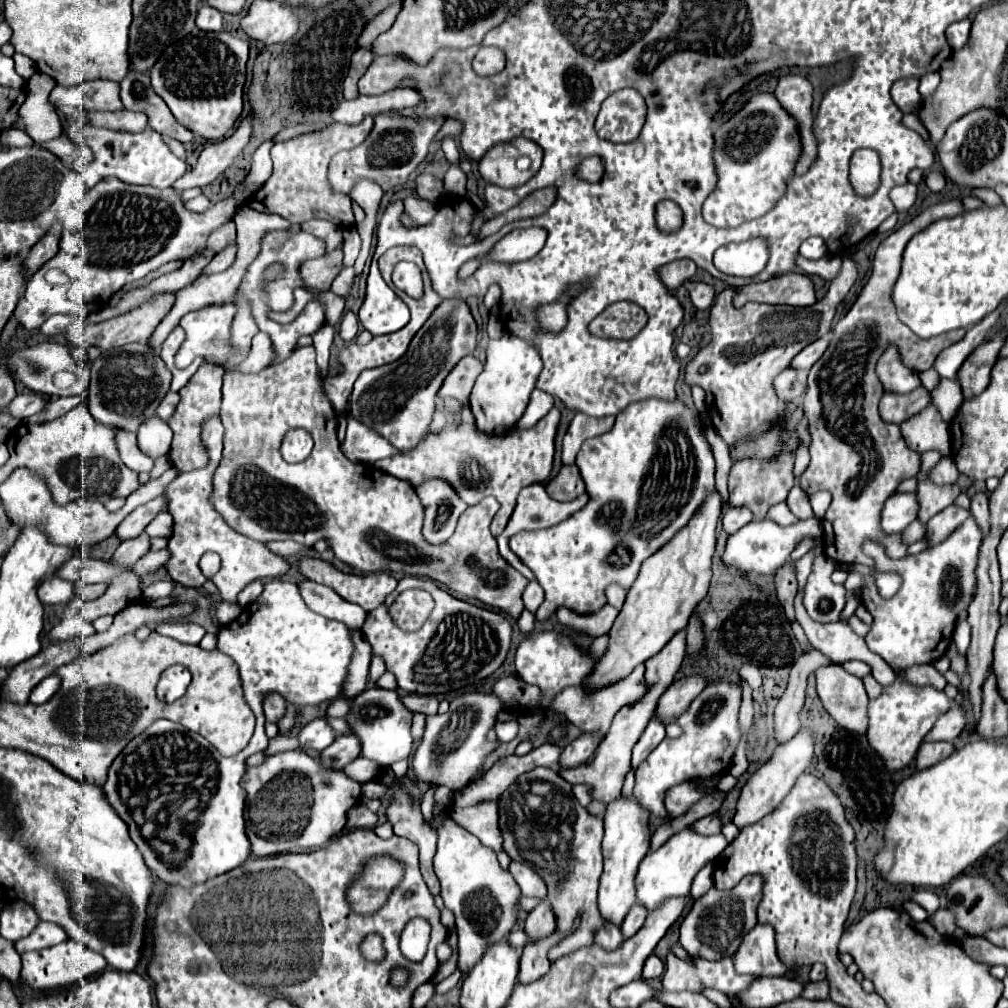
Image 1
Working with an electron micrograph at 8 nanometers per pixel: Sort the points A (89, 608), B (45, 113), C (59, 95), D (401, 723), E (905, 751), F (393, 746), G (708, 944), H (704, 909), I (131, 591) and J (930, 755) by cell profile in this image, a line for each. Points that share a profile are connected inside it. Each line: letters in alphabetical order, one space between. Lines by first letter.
A I
B
C
D F
E
G H
J

